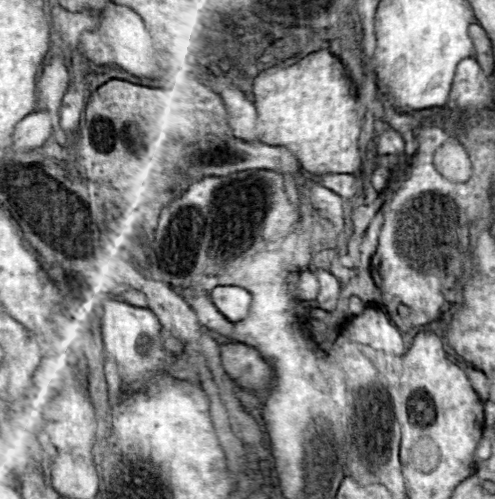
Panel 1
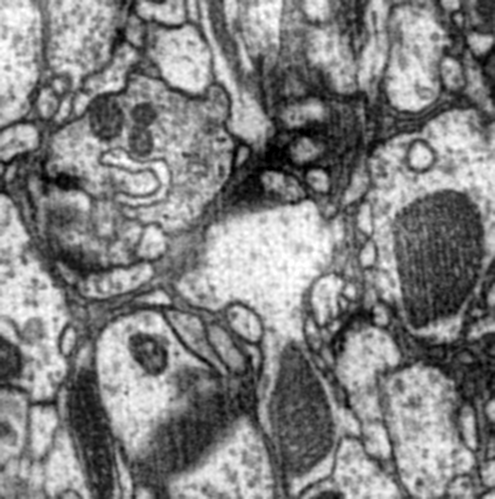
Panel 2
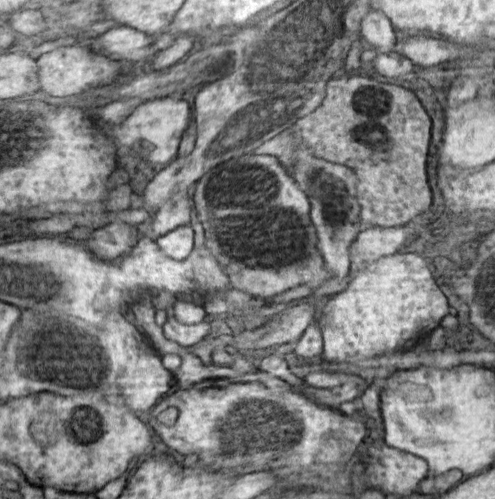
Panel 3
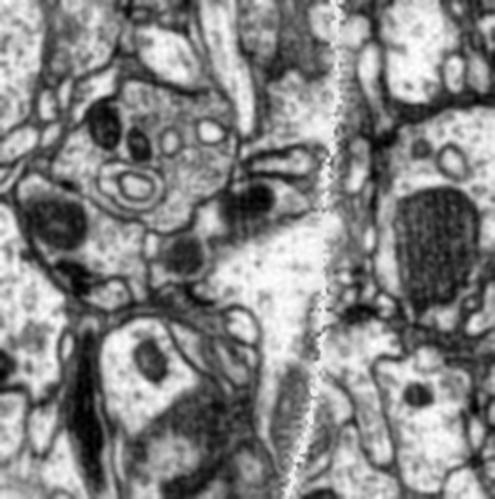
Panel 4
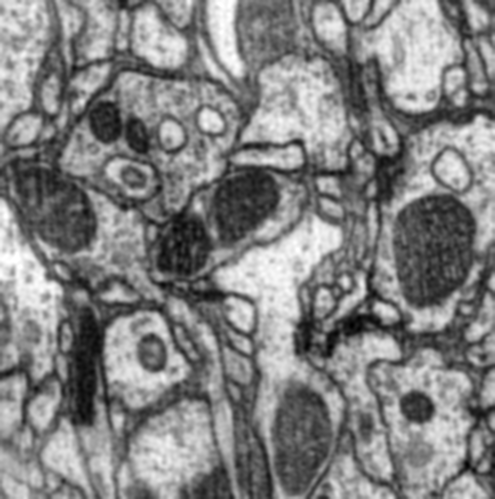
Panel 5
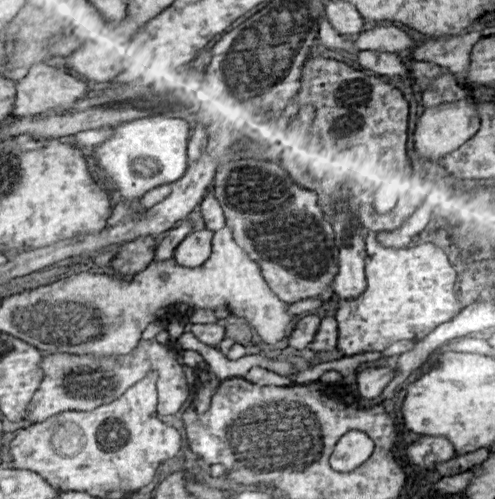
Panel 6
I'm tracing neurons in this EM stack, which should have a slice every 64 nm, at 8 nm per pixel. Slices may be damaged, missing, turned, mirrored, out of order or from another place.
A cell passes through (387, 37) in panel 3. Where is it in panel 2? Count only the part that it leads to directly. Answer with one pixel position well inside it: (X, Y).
(21, 138)

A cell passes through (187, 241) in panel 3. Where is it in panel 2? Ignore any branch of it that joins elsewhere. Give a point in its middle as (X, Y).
(243, 321)

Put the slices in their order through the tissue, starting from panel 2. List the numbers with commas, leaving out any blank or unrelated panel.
2, 4, 5, 6, 1, 3

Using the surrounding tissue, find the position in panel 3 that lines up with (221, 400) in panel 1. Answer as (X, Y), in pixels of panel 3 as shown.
(85, 212)

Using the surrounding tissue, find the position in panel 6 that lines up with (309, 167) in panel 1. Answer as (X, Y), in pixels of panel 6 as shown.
(341, 306)

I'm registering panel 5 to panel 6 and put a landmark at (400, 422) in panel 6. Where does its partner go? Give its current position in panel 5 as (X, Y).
(428, 120)

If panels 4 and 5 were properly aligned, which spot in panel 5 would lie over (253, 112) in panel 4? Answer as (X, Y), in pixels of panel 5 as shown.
(254, 105)

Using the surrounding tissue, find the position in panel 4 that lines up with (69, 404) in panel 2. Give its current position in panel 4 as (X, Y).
(68, 411)

